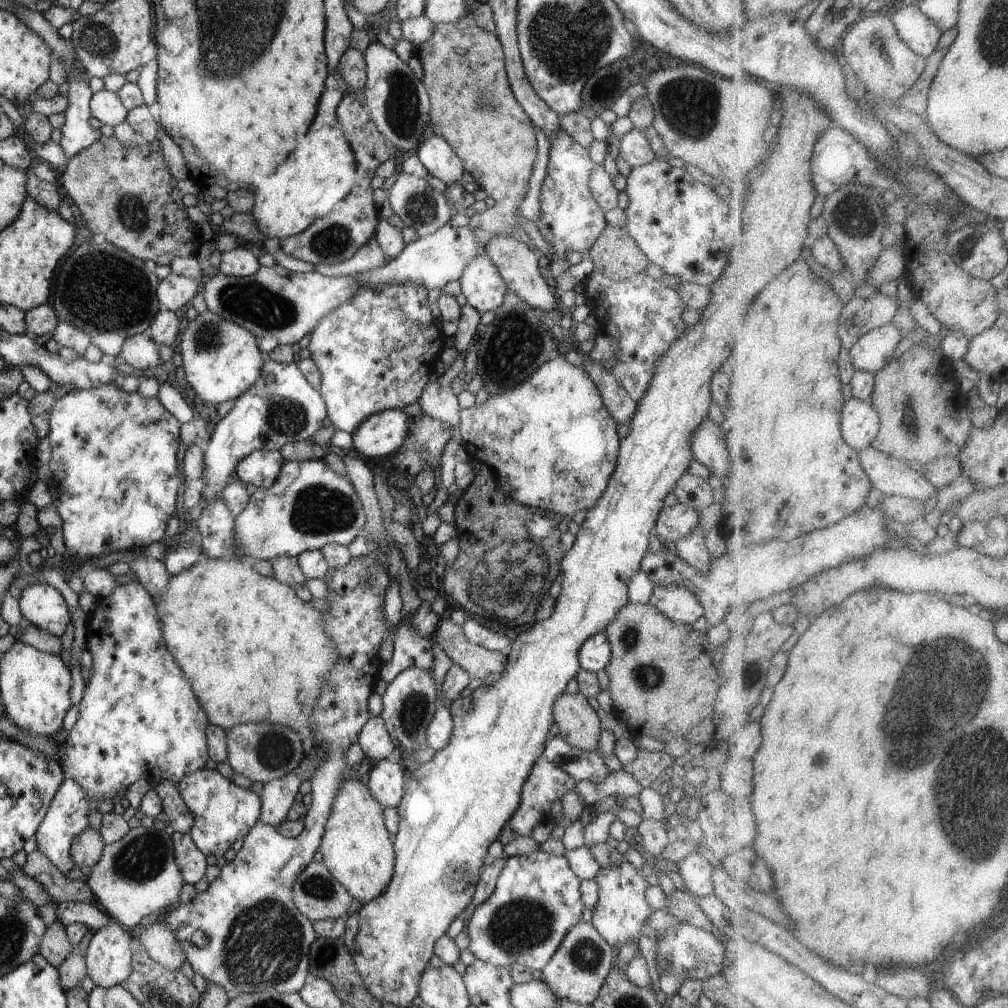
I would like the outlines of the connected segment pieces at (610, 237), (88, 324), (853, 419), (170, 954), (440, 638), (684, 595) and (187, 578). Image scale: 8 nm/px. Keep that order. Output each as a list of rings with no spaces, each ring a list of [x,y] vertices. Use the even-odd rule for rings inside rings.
[[[608,224],[586,256],[592,260],[594,271],[600,271],[615,281],[644,273],[650,263],[625,226]]]
[[[88,244],[76,248],[66,260],[61,259],[60,268],[52,275],[50,281],[49,303],[56,311],[60,321],[66,321],[83,330],[91,338],[91,343],[95,344],[104,354],[111,354],[118,357],[123,342],[131,336],[143,333],[150,326],[154,315],[159,311],[159,299],[157,288],[159,279],[150,273],[146,276],[142,270],[120,262],[108,254],[92,250]]]
[[[854,397],[846,403],[843,428],[850,446],[866,450],[881,433],[881,411],[874,403]]]
[[[157,921],[142,928],[140,942],[149,957],[168,970],[180,969],[186,961],[181,942],[175,937],[173,931],[163,923]]]
[[[444,618],[439,622],[432,639],[438,643],[451,658],[454,665],[463,667],[478,684],[489,674],[501,675],[507,656],[471,643],[463,628],[453,619]]]
[[[655,585],[650,604],[654,605],[670,620],[685,625],[701,626],[705,614],[697,596],[681,585]]]
[[[206,558],[203,562],[192,565],[180,574],[171,576],[166,585],[165,592],[155,601],[159,610],[166,646],[170,654],[181,666],[184,676],[190,681],[190,686],[206,713],[210,724],[219,726],[229,731],[233,726],[246,723],[274,723],[290,727],[298,734],[305,735],[311,726],[314,705],[321,695],[323,683],[331,668],[339,659],[338,649],[335,649],[333,640],[323,631],[323,612],[312,607],[308,601],[302,601],[291,586],[281,583],[274,577],[264,577],[256,572],[250,563],[232,559]]]

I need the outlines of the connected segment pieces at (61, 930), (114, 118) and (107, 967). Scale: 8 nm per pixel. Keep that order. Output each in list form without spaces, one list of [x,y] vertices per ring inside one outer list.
[[[59,920],[46,928],[40,942],[39,953],[54,968],[58,968],[75,950],[65,926]]]
[[[100,89],[93,93],[89,105],[91,115],[102,124],[115,127],[126,120],[128,110],[115,92]]]
[[[114,919],[93,932],[84,960],[87,974],[99,987],[120,985],[132,972],[133,956],[130,936]]]

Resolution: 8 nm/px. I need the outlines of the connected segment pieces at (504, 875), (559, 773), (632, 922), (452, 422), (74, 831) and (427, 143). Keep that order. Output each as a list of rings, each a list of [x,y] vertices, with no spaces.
[[[538,849],[532,854],[508,857],[499,874],[494,892],[477,906],[468,922],[469,949],[476,959],[494,966],[510,968],[513,964],[527,966],[530,970],[542,970],[561,945],[564,935],[582,920],[585,904],[581,899],[581,880],[570,868],[566,857],[546,853]]]
[[[544,756],[538,757],[522,787],[519,808],[509,820],[517,836],[530,835],[531,830],[536,824],[550,821],[552,816],[552,802],[562,800],[564,794],[570,792],[570,790],[575,790],[577,782],[577,780],[566,774],[566,772],[559,766],[556,766],[551,760],[548,760]]]
[[[626,858],[614,867],[600,870],[596,880],[599,886],[599,899],[592,908],[592,926],[612,946],[616,954],[626,944],[627,940],[633,940],[638,944],[639,934],[650,933],[646,927],[646,918],[650,916],[651,906],[646,903],[644,892],[648,888],[646,877],[638,874],[638,869]]]
[[[448,370],[439,375],[436,380],[429,382],[417,400],[421,411],[429,414],[432,418],[446,421],[457,432],[457,424],[460,420],[458,397],[452,391],[450,382],[454,374]]]
[[[65,779],[51,800],[41,825],[36,829],[37,849],[47,856],[64,875],[75,868],[75,862],[70,860],[71,840],[88,827],[88,812],[95,809],[80,785],[72,779]]]
[[[437,134],[422,138],[416,148],[416,156],[432,176],[440,178],[447,185],[459,181],[465,168],[452,147]]]

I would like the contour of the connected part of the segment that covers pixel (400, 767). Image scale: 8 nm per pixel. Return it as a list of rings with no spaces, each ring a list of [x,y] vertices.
[[[383,758],[372,764],[368,773],[368,788],[372,796],[385,808],[397,807],[404,794],[404,763]]]

